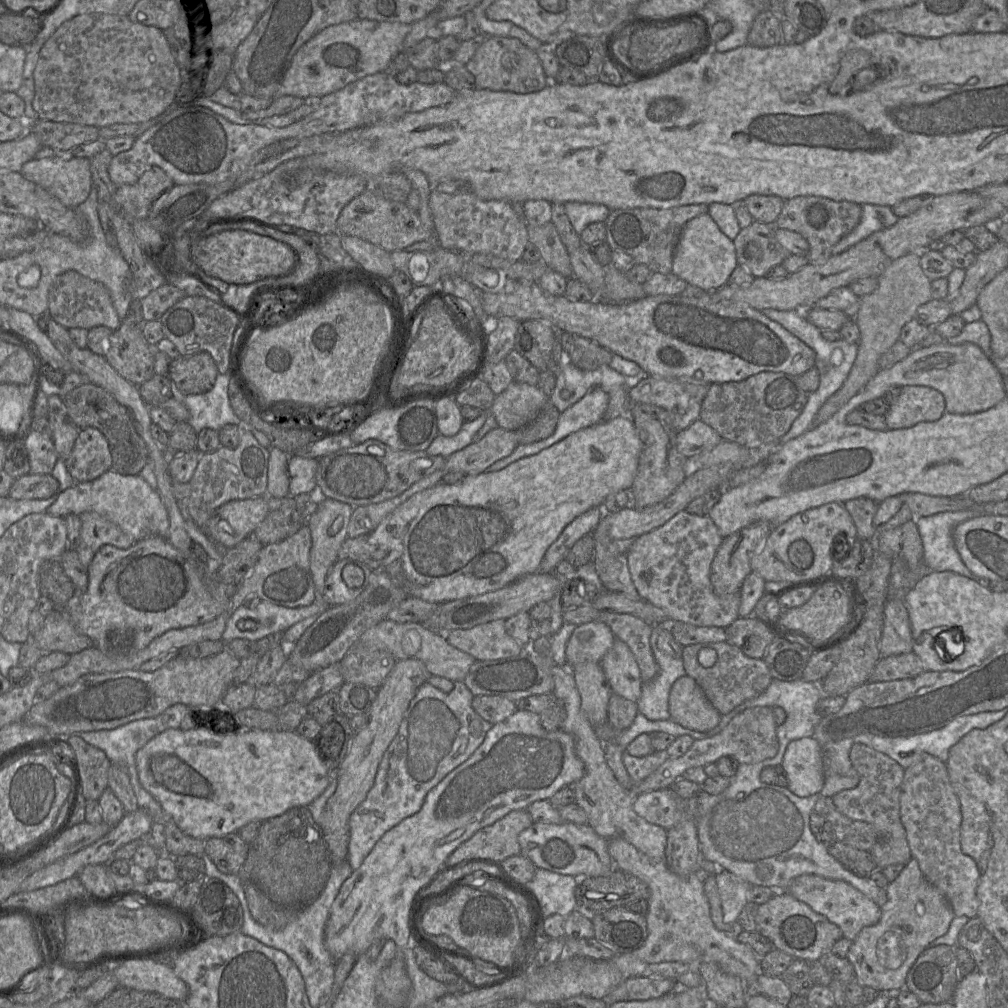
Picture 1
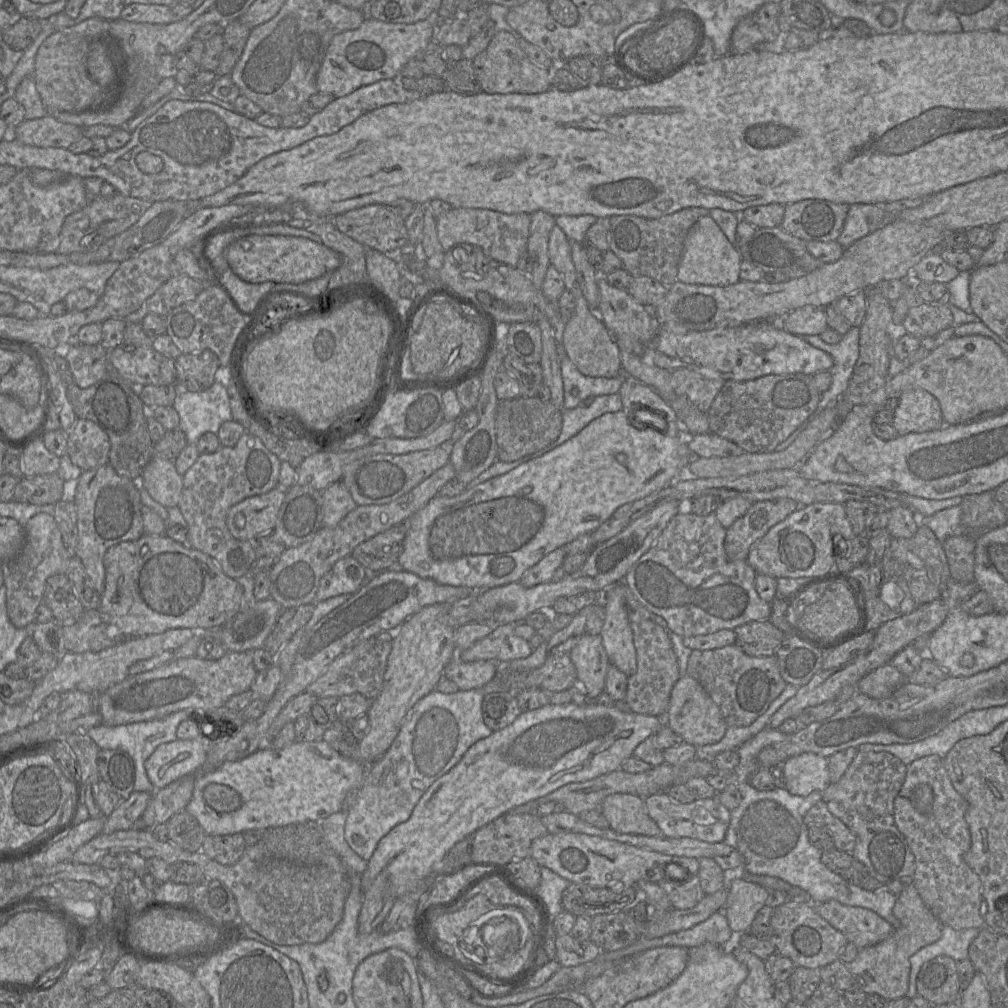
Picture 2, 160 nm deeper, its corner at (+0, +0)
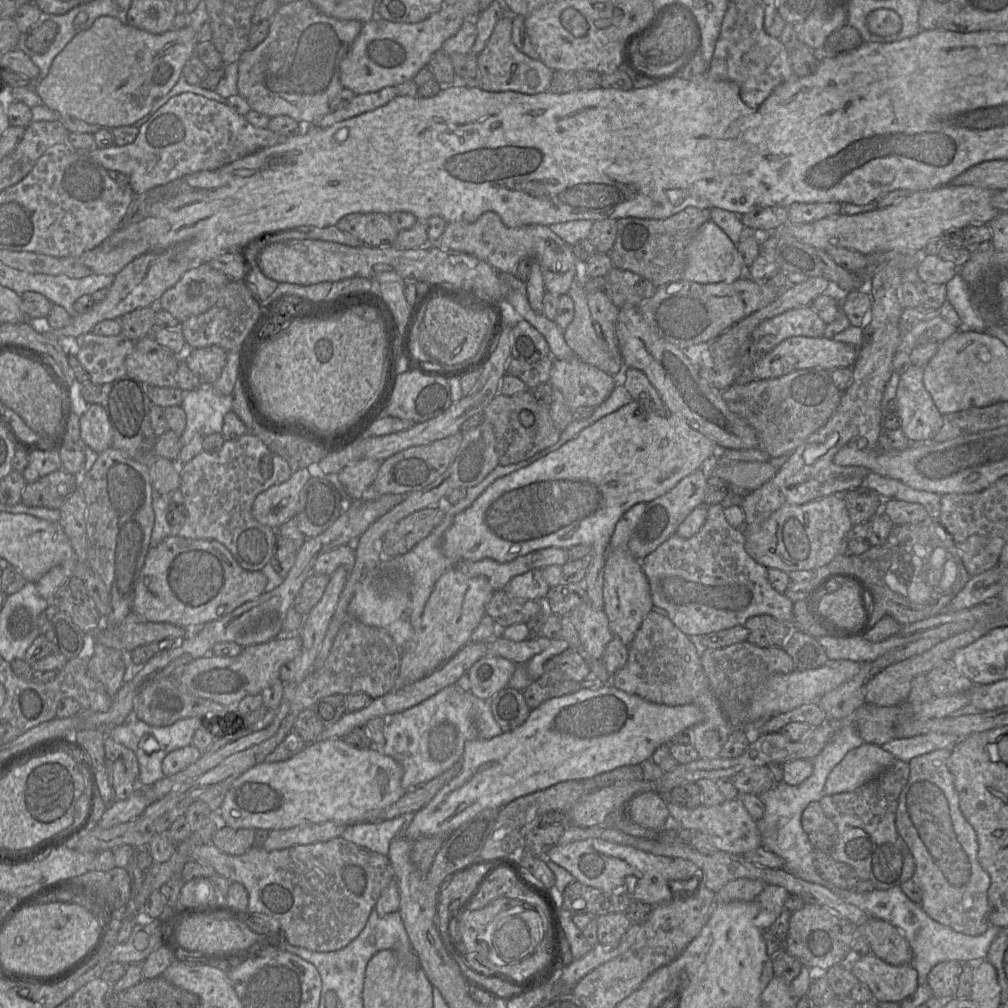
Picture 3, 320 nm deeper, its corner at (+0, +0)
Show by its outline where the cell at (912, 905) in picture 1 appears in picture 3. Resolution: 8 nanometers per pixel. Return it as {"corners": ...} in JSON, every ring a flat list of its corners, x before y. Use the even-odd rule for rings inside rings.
{"corners":[[872,953,850,962,850,970,865,983,876,1002,901,1002,912,995,919,984,917,971,910,965,892,965]]}

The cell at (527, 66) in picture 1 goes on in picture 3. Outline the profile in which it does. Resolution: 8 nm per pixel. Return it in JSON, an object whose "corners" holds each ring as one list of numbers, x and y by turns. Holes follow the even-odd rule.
{"corners":[[505,15,495,25,484,49,477,55,481,73,481,88,485,91,514,91,534,95,547,91,554,71,540,59,532,59,521,52,512,41,512,15]]}

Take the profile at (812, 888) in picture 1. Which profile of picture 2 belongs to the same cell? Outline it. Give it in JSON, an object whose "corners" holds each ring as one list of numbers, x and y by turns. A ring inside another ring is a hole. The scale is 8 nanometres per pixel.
{"corners":[[837,900,812,903,822,918,859,949,883,941,894,930,888,921,867,908,844,905]]}

